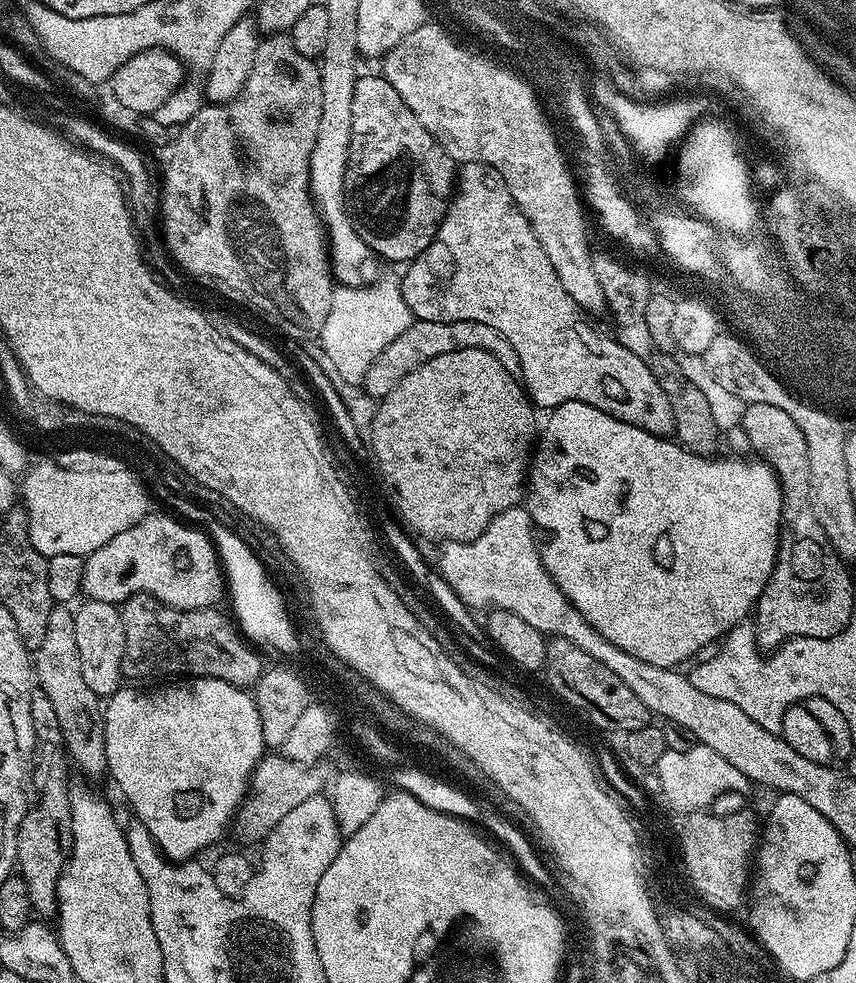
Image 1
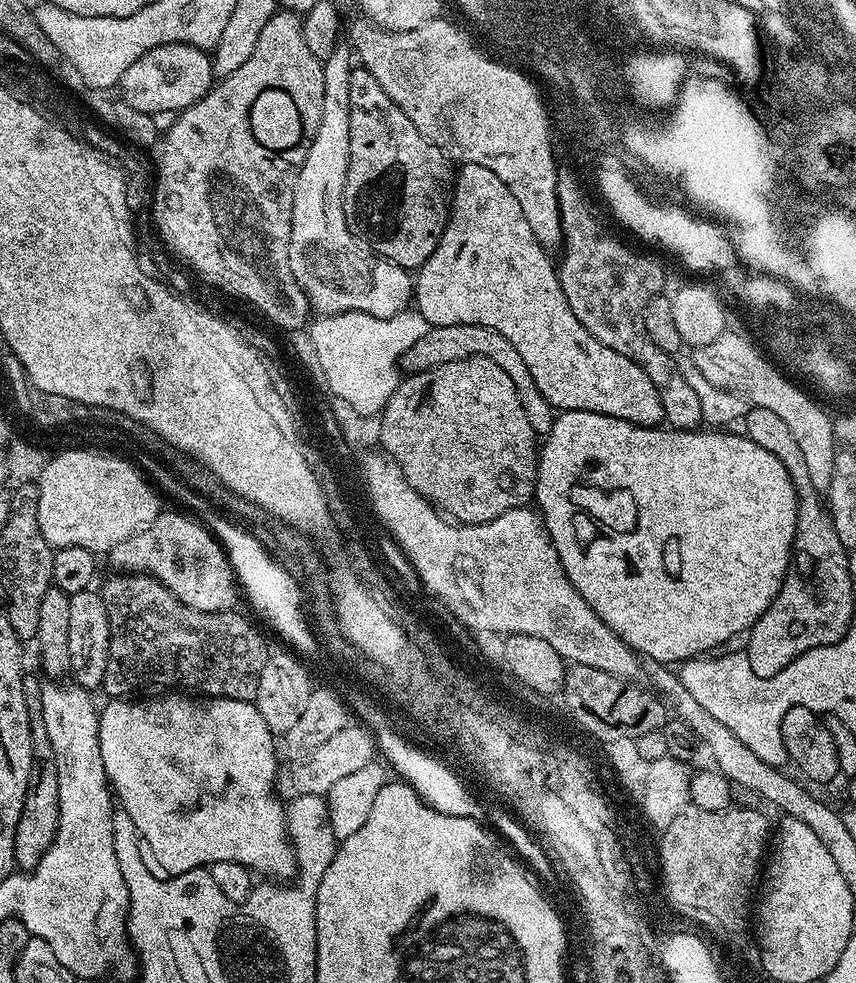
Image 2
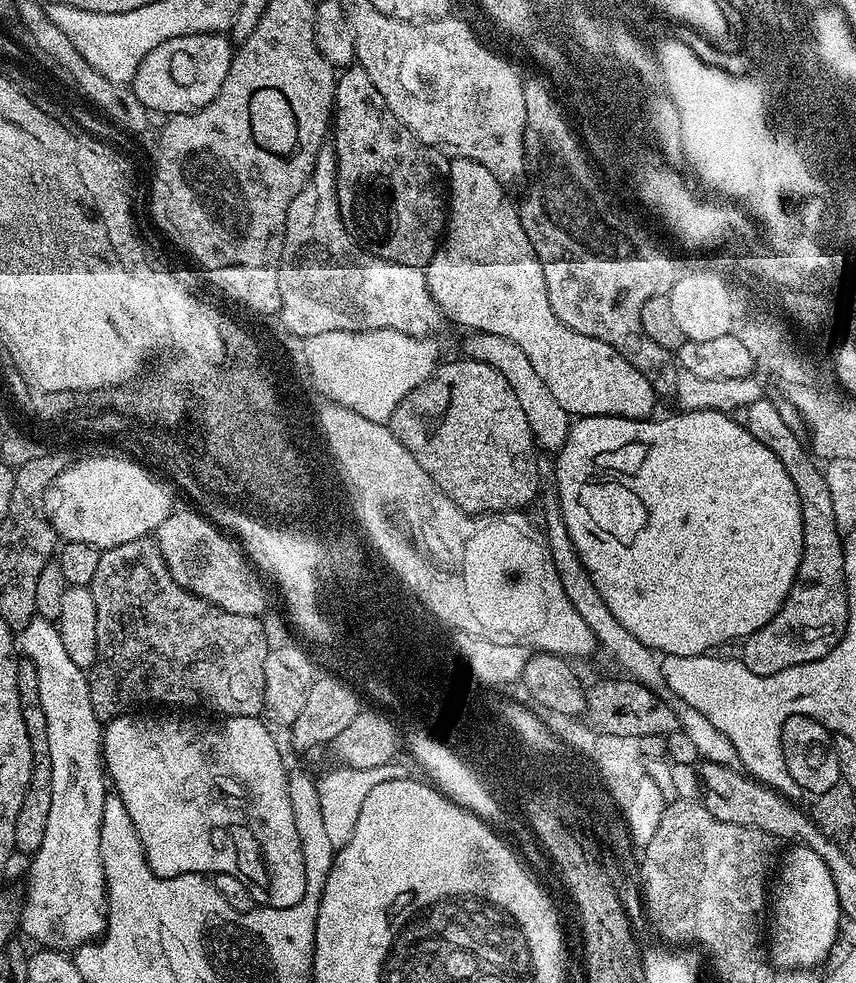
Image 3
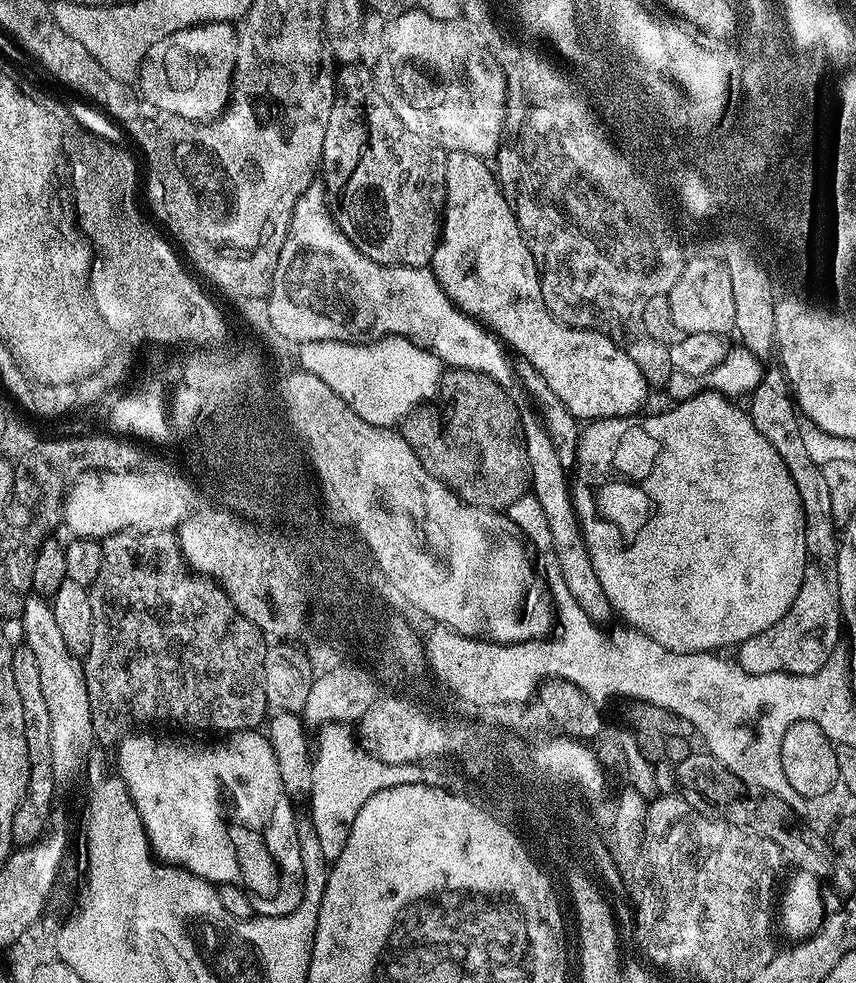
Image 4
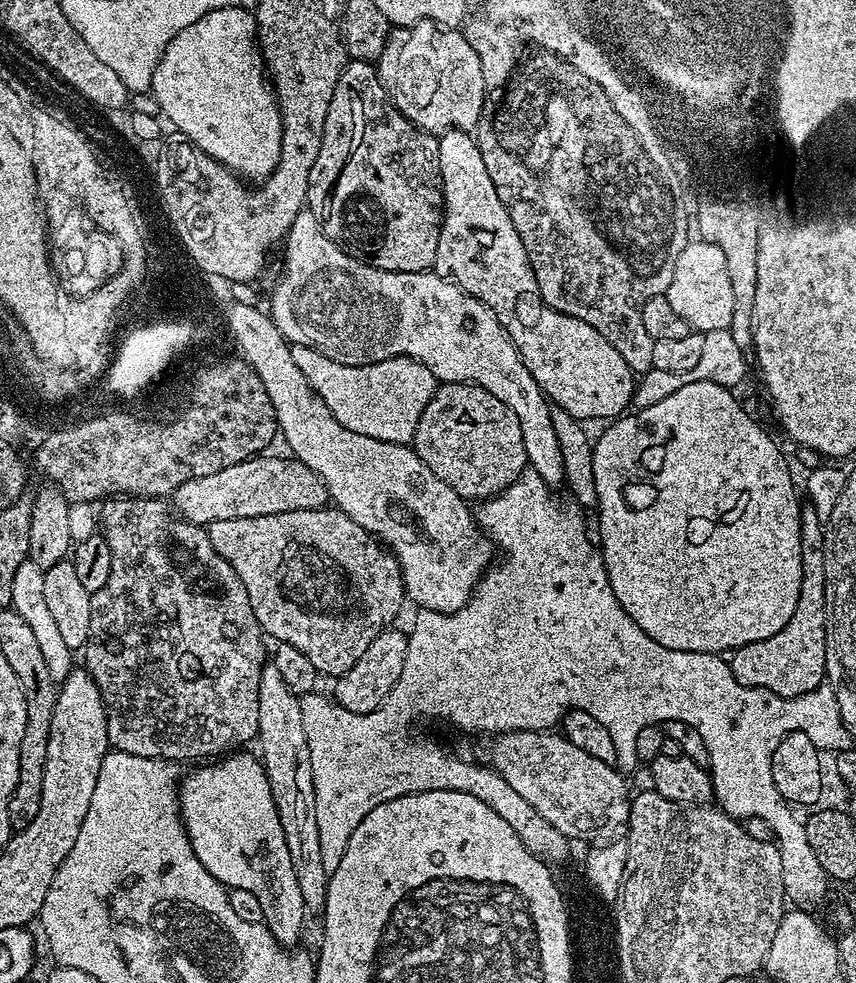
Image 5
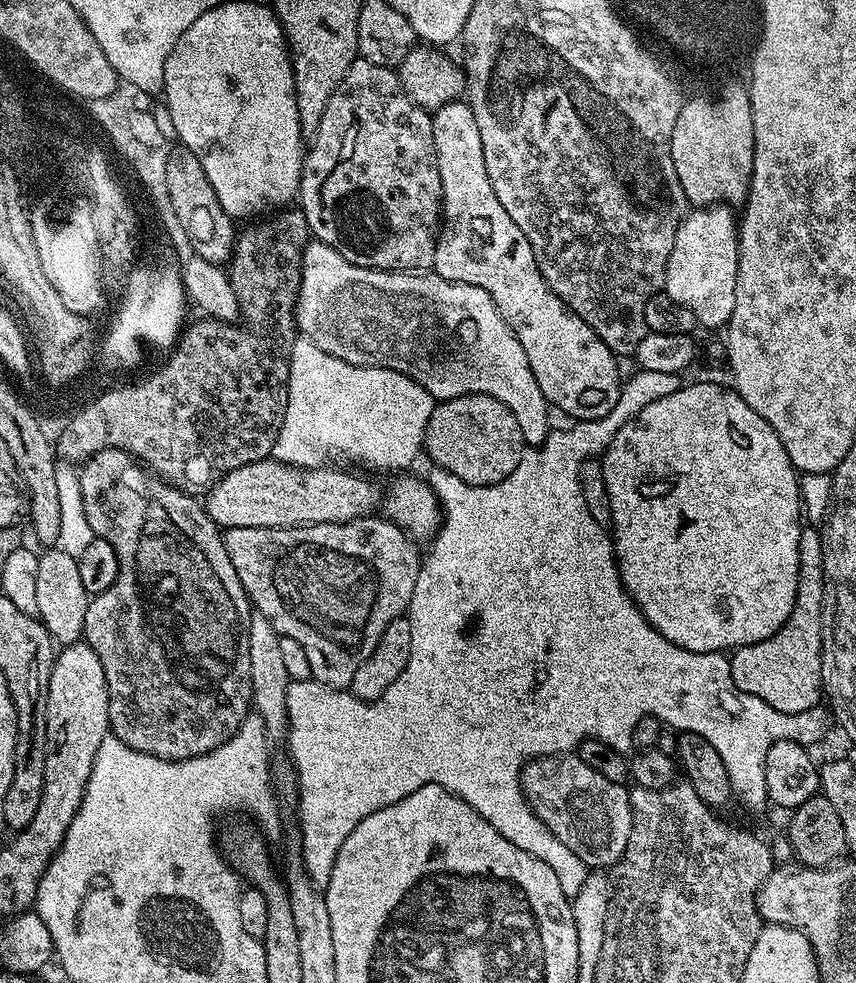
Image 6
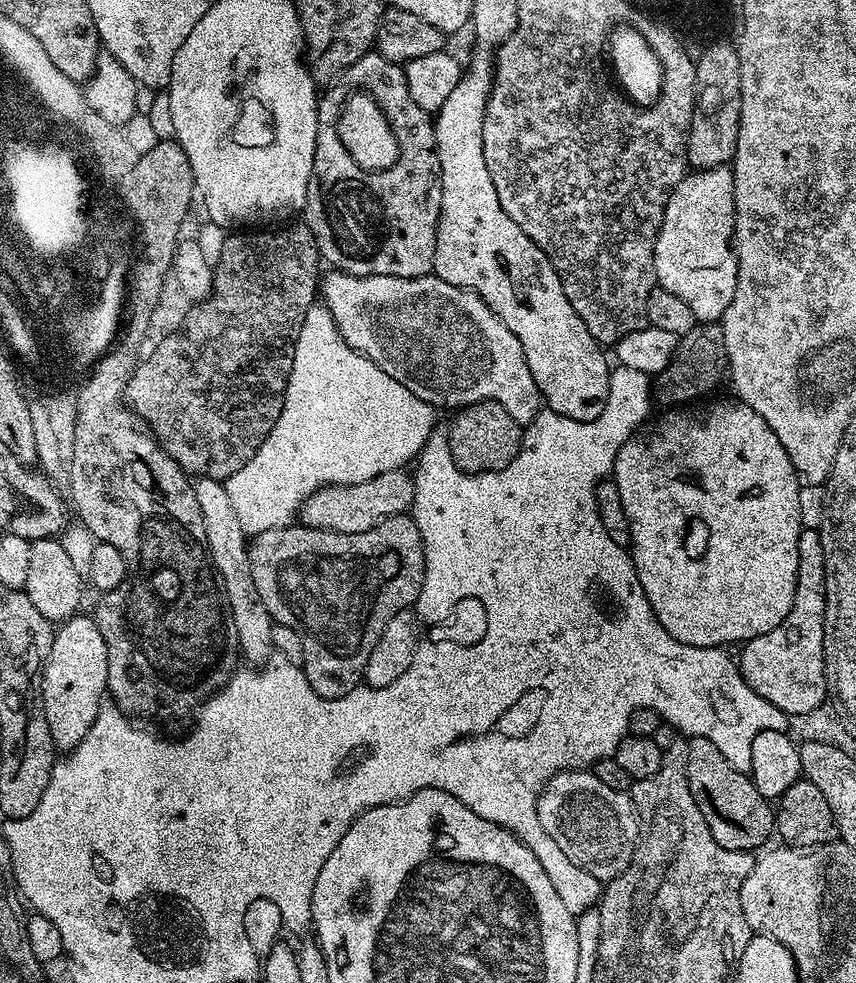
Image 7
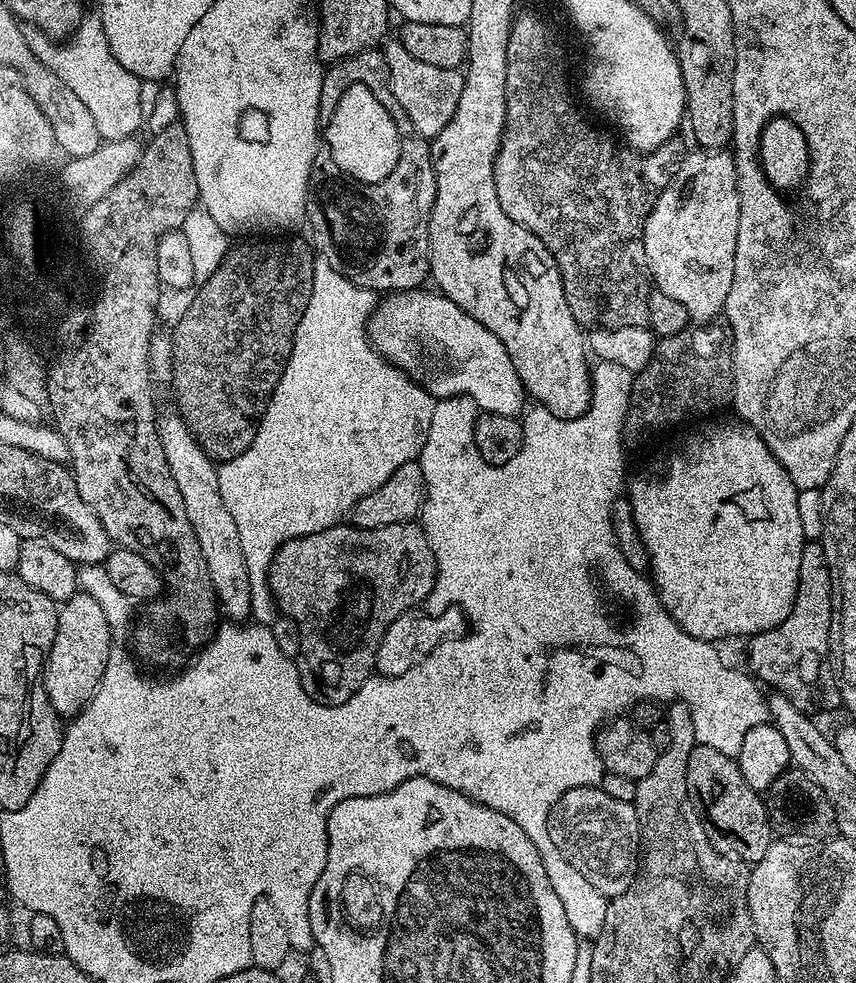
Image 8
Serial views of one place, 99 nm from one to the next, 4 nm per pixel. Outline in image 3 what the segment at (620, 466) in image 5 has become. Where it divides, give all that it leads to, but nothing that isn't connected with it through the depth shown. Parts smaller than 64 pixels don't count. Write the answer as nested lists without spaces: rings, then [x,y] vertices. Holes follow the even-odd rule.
[[[698,410],[677,411],[677,416],[664,416],[661,420],[631,420],[621,416],[582,416],[573,423],[562,450],[554,456],[554,487],[560,499],[562,518],[582,566],[590,574],[590,582],[598,586],[602,602],[610,606],[610,614],[638,638],[646,647],[664,656],[703,656],[720,650],[731,640],[743,641],[750,634],[762,630],[766,622],[778,614],[782,602],[790,594],[790,586],[802,558],[802,506],[790,474],[782,462],[754,438],[739,419],[726,412]]]

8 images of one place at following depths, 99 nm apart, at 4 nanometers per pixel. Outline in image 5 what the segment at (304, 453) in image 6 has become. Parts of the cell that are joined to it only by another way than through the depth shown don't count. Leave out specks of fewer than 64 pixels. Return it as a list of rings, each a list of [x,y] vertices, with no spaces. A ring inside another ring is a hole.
[[[293,347],[294,362],[298,362],[298,368],[310,382],[312,389],[326,402],[326,406],[350,430],[358,434],[366,434],[370,438],[378,438],[382,442],[394,442],[395,444],[411,445],[418,430],[418,422],[422,418],[422,410],[430,402],[432,395],[436,393],[438,381],[426,366],[419,364],[408,356],[395,356],[389,360],[383,360],[377,364],[367,364],[361,368],[346,366],[326,358],[321,352],[312,348]]]

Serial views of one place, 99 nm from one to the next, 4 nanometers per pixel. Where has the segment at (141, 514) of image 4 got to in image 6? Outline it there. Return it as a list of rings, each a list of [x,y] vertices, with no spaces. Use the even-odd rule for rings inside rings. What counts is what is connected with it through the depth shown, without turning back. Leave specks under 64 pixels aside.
[[[271,458],[250,462],[230,470],[207,489],[206,507],[208,517],[221,529],[230,528],[300,528],[304,524],[345,524],[348,520],[359,520],[361,516],[375,513],[380,500],[380,492],[370,481],[343,472],[340,468],[317,466],[299,468],[296,464],[284,464]]]

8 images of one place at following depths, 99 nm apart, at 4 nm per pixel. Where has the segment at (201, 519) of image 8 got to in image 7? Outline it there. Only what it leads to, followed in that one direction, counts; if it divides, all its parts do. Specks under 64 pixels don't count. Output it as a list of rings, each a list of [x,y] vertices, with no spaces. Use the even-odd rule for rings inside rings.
[[[200,478],[195,481],[195,486],[198,506],[202,506],[202,526],[206,526],[208,553],[228,599],[228,613],[232,615],[240,655],[249,665],[267,664],[274,655],[272,646],[274,621],[266,610],[266,602],[262,602],[262,594],[258,594],[258,586],[254,586],[254,574],[250,570],[248,558],[249,537],[244,535],[242,522],[238,522],[238,513],[230,503],[228,489],[221,481]]]

